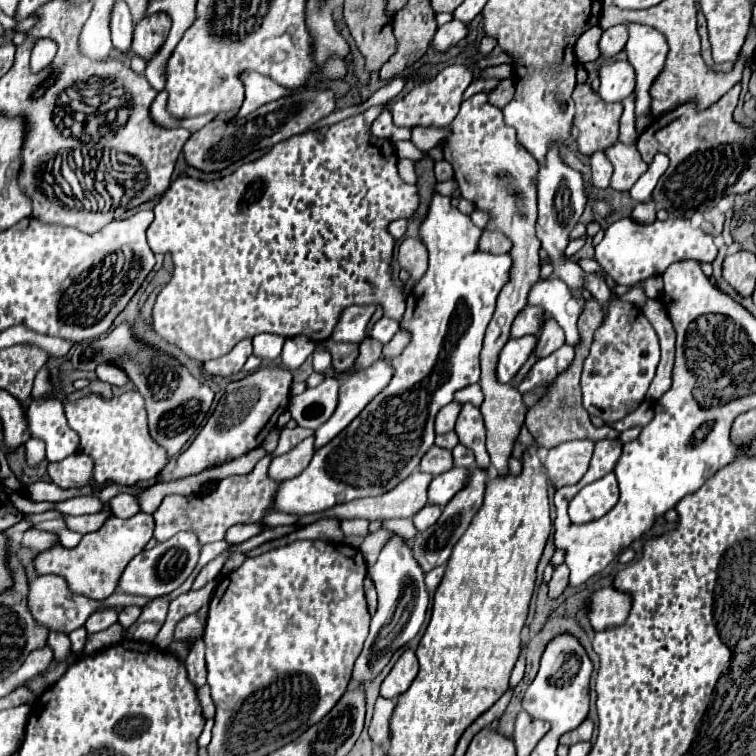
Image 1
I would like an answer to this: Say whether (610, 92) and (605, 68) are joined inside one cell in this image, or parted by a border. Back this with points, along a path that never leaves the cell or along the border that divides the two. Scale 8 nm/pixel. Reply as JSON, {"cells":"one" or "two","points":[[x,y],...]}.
{"cells":"one","points":[[609,92]]}

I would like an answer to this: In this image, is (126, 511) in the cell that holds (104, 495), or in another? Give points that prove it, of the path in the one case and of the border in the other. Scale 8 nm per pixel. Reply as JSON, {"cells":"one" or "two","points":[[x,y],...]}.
{"cells":"two","points":[[109,503],[110,500],[112,500],[114,497],[122,493],[137,496]]}

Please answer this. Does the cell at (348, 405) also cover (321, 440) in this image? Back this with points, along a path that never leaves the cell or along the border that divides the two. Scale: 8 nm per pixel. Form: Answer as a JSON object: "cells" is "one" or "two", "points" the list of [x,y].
{"cells":"one","points":[[336,418]]}

